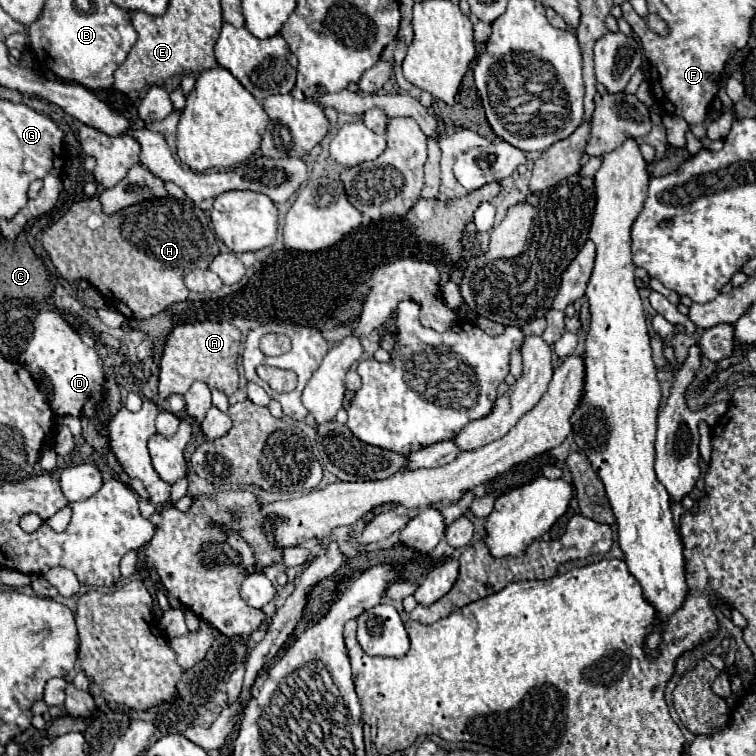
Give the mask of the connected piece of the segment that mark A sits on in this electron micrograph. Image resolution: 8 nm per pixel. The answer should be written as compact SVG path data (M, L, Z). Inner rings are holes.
M193 322L179 324L173 328L165 342L161 372L159 372L159 398L171 394L185 394L195 380L203 380L209 388L223 390L231 396L237 390L237 354L239 354L241 332L229 322Z

